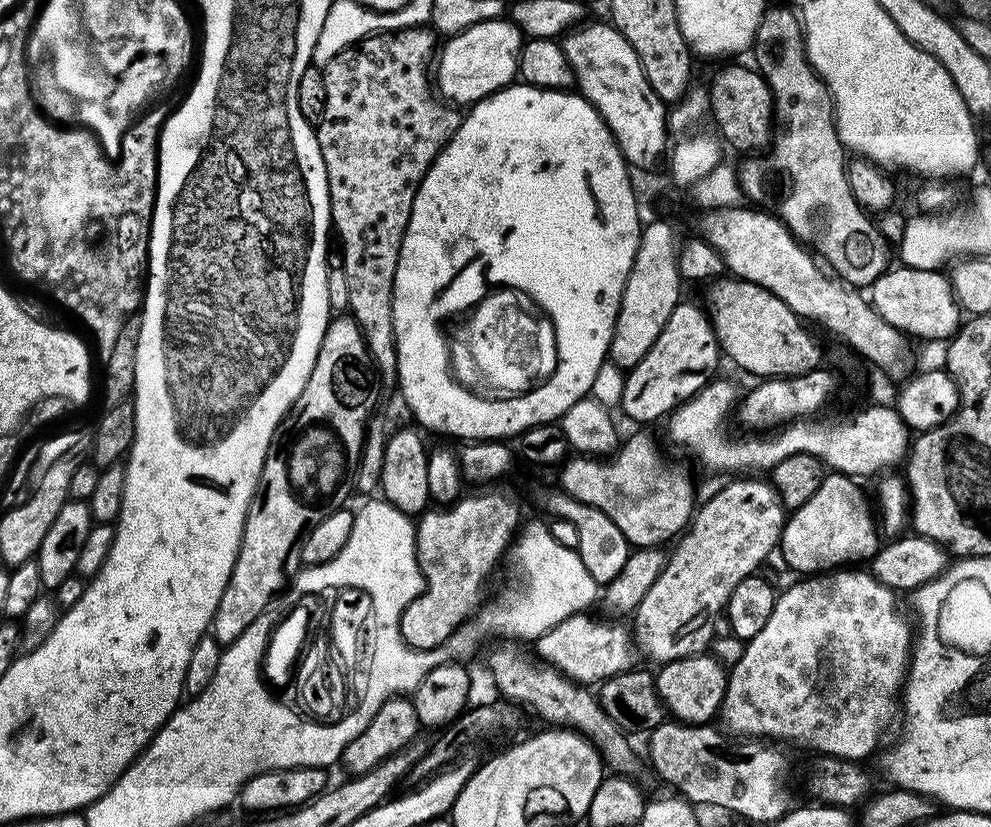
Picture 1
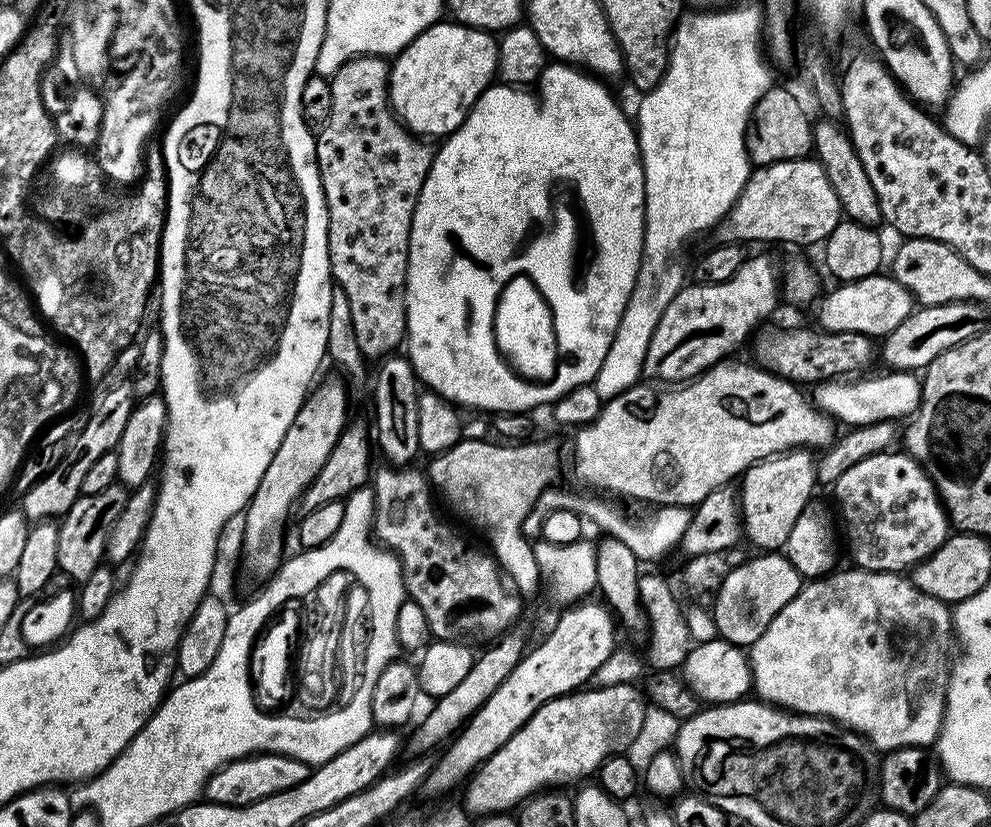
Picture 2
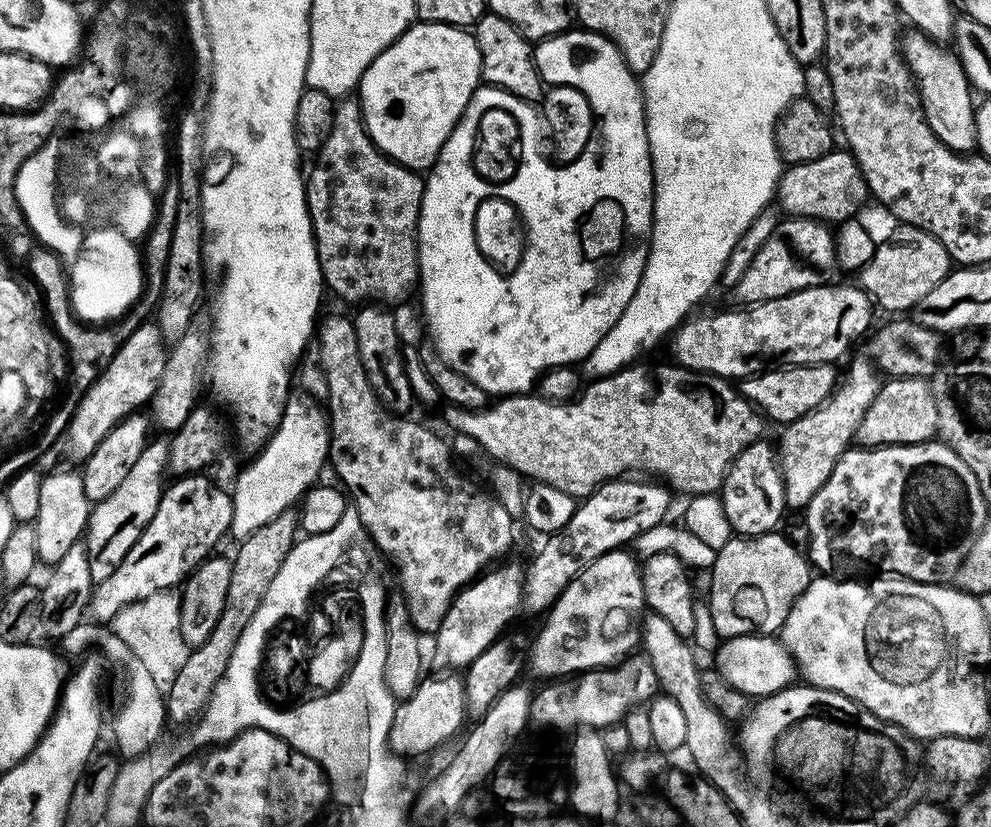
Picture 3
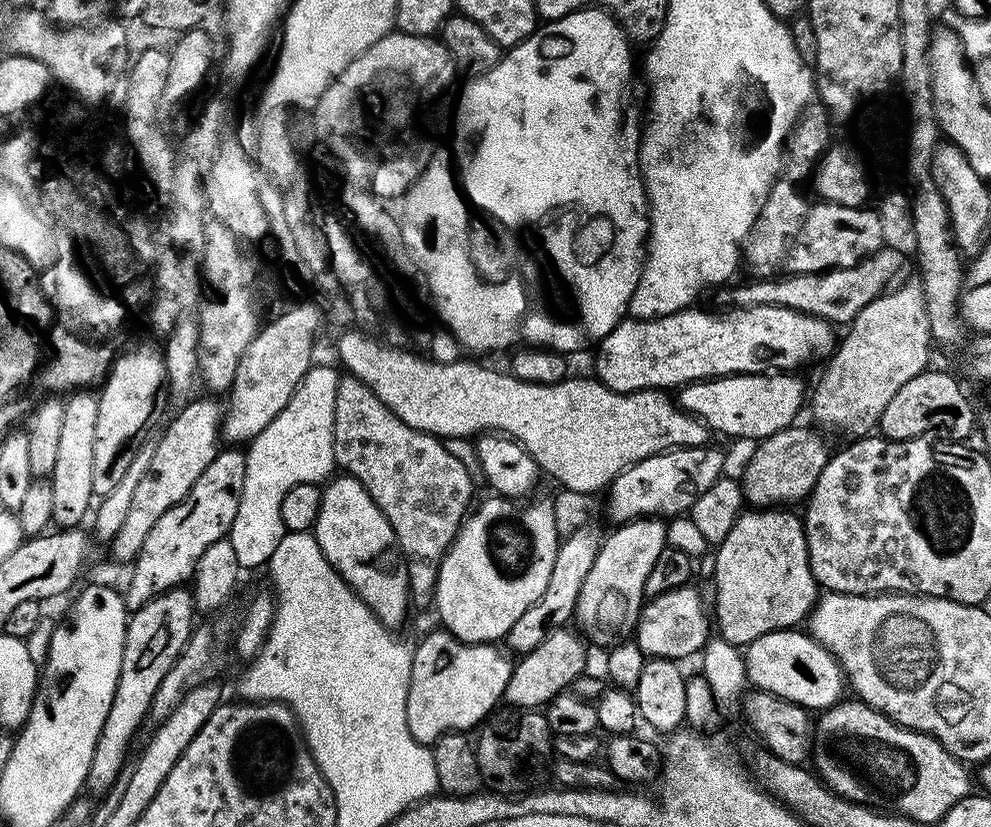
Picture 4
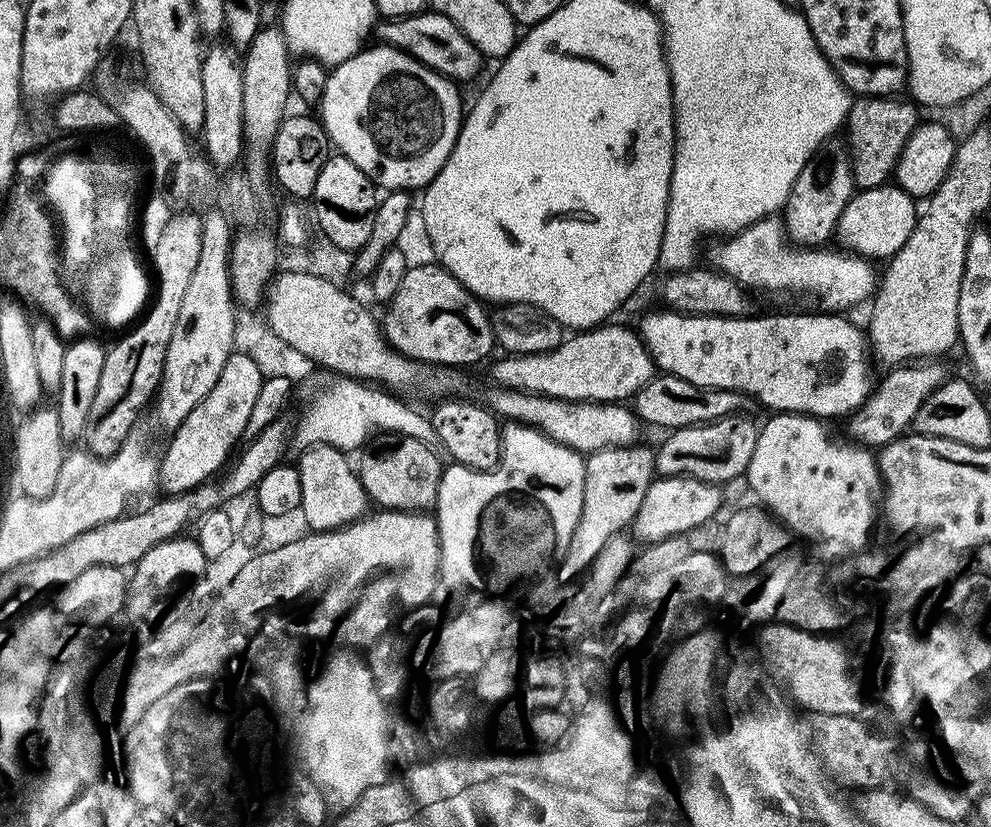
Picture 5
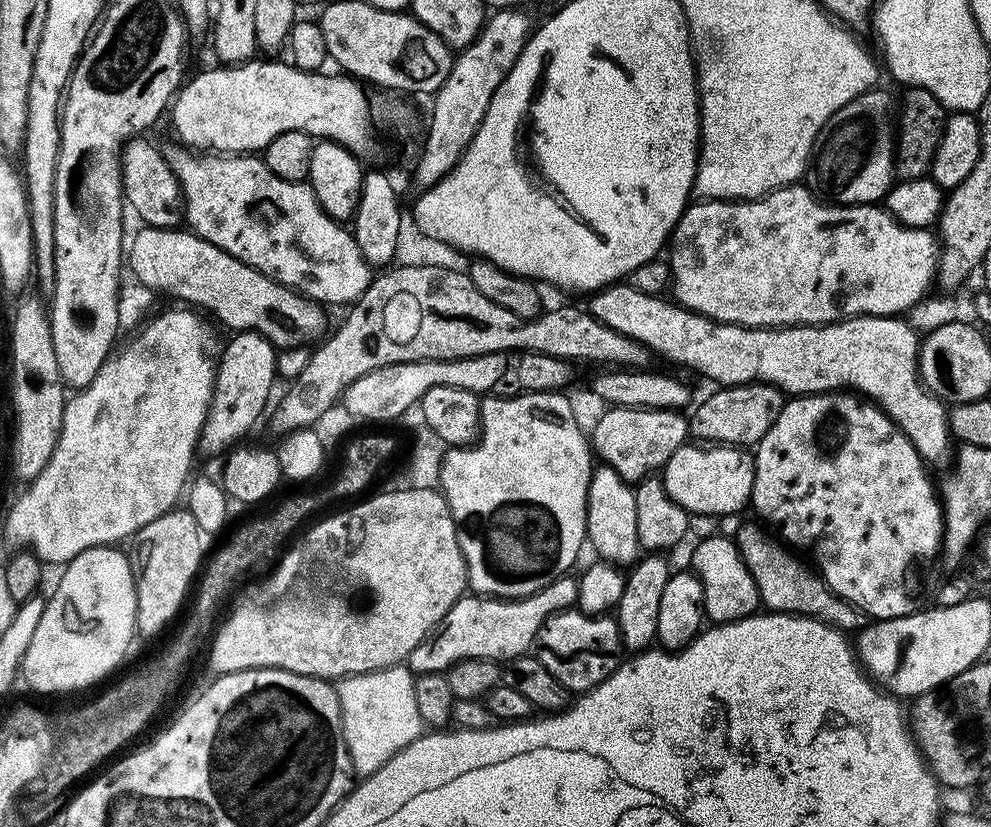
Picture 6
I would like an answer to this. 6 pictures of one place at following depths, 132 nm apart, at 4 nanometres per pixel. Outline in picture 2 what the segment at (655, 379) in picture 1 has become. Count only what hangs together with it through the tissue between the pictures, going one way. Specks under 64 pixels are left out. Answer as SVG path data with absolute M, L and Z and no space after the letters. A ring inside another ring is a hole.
M749 255L738 266L738 274L717 284L685 283L666 306L644 359L644 376L657 376L664 382L687 382L707 368L727 361L744 339L751 337L776 308L778 270L768 256Z

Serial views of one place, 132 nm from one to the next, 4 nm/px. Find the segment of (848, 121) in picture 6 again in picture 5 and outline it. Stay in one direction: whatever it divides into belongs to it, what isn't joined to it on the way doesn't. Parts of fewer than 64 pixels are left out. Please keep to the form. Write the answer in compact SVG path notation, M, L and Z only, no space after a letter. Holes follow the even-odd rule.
M829 139L802 166L798 178L788 195L788 202L782 209L782 219L788 235L793 241L804 246L822 246L833 239L839 229L842 210L852 201L858 189L855 184L855 172L852 169L852 157L849 149Z

